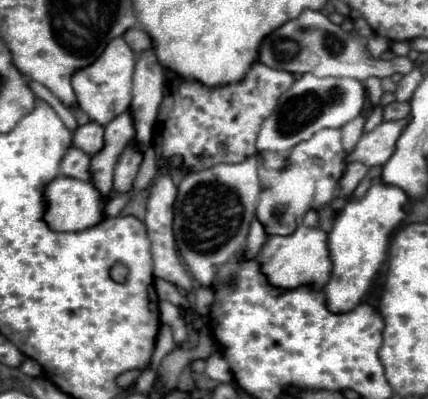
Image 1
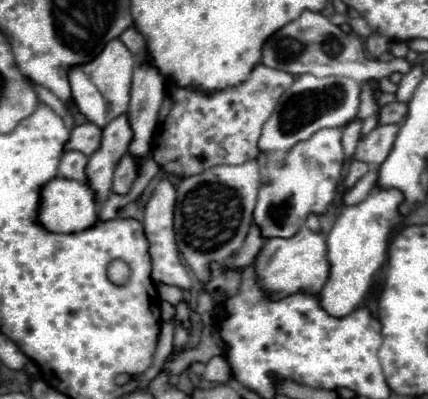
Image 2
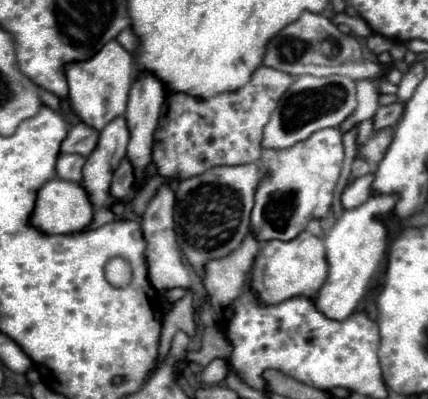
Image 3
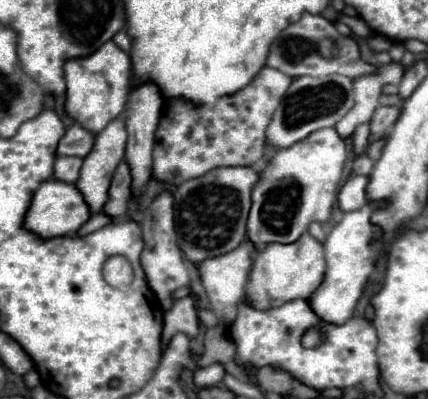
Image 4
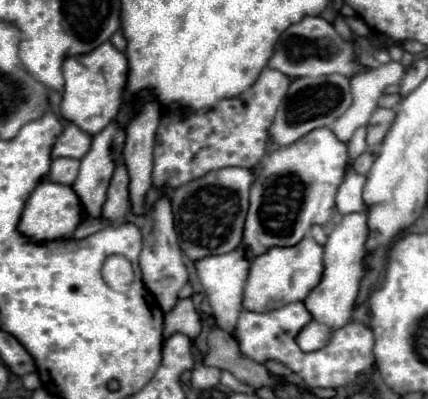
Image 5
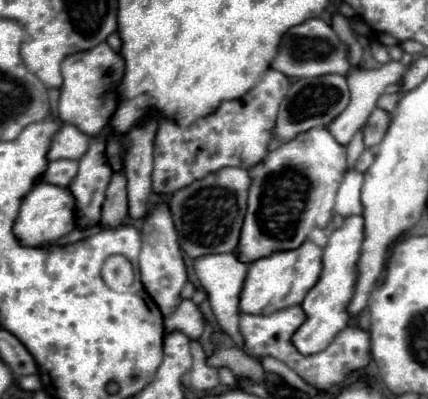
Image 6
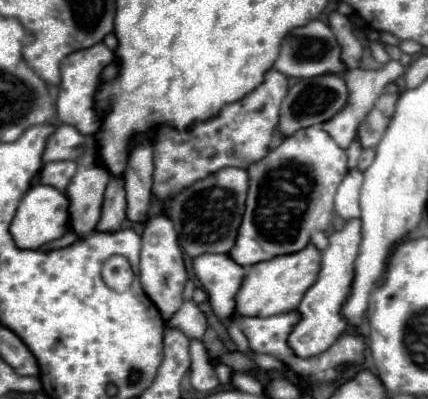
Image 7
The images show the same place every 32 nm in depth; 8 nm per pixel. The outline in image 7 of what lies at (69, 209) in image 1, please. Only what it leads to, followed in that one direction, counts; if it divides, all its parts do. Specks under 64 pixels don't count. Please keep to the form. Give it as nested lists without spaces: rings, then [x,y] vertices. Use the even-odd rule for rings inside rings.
[[[38,184],[34,188],[30,188],[24,198],[20,200],[18,212],[12,220],[10,232],[14,242],[18,244],[18,248],[28,248],[28,250],[36,250],[40,246],[44,246],[46,242],[52,242],[60,236],[64,236],[70,230],[70,212],[68,212],[70,200],[68,196],[54,188],[54,186],[46,186],[46,184]]]

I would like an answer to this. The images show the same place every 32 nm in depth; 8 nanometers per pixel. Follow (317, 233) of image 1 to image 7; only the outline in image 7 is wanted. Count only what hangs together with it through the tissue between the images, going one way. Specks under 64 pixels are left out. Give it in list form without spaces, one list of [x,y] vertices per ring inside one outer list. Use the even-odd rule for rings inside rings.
[[[308,244],[298,252],[252,264],[246,272],[240,296],[236,296],[236,316],[274,316],[276,312],[288,312],[288,308],[296,308],[306,290],[316,282],[320,272],[320,256],[322,252],[314,244]]]

